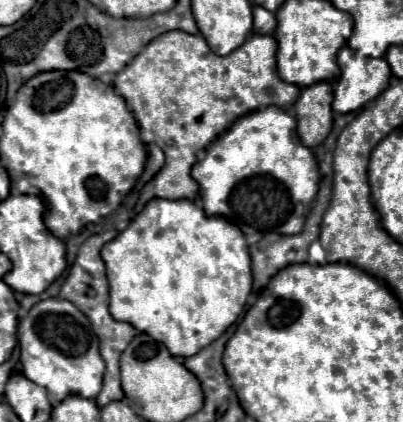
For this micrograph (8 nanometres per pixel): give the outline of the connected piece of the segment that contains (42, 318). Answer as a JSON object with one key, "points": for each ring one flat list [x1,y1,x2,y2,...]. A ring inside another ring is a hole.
{"points":[[59,297,39,301,29,315,19,321,19,349,23,373,33,383,47,389,51,405,57,405,67,395,95,399,101,391,105,361,99,355,97,335,89,319,71,303]]}

